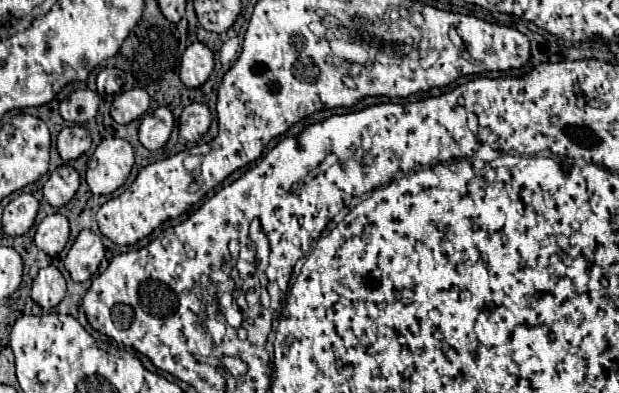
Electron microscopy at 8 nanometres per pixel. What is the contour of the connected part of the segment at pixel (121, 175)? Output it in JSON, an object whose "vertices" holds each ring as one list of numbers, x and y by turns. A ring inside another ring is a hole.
{"vertices":[[106,138,94,150,92,162,94,166,86,170,92,194,112,194,126,182,134,166,134,150,122,138]]}

